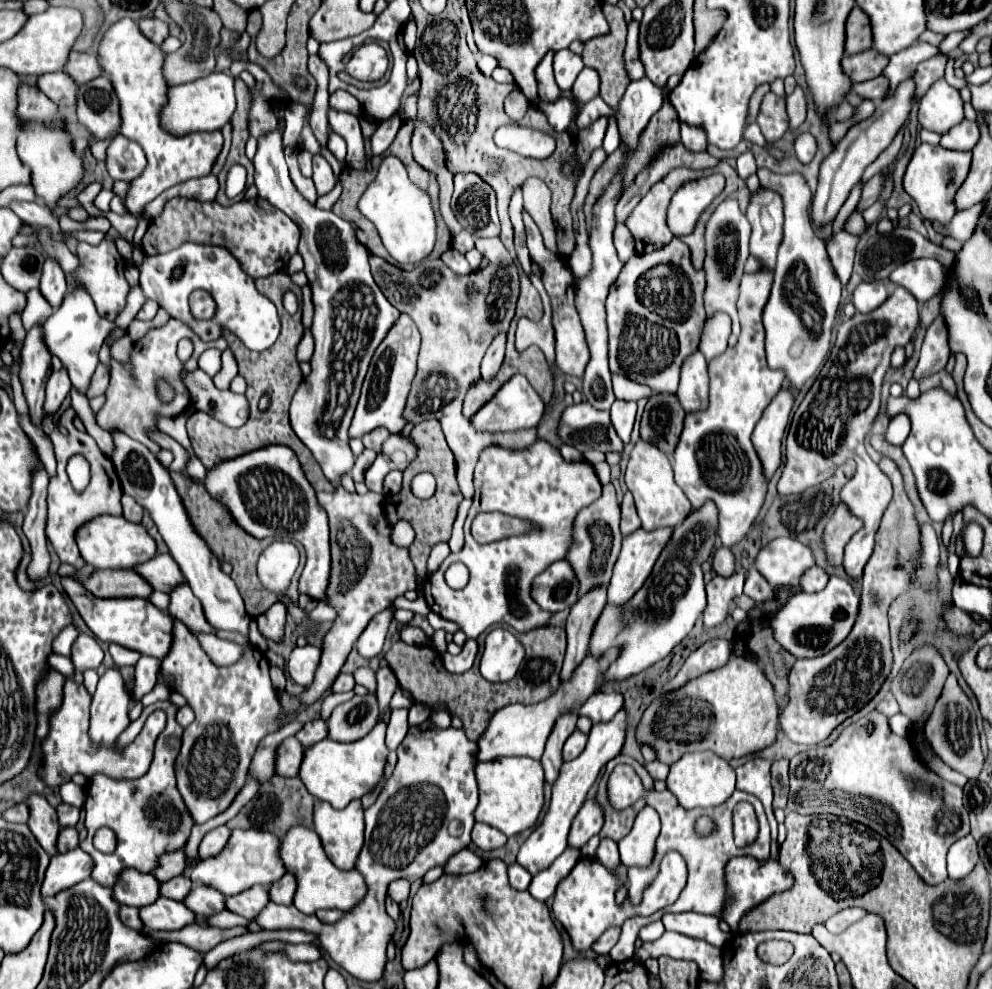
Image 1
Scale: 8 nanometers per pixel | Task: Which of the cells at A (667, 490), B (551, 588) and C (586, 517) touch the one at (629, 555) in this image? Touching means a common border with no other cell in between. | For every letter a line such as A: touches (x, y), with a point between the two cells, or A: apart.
A: touches (656, 527)
B: apart
C: touches (615, 561)

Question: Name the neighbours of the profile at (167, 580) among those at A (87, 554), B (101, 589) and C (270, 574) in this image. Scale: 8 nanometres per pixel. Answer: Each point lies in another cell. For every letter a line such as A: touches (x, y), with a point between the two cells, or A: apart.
A: touches (144, 561)
B: touches (143, 578)
C: apart

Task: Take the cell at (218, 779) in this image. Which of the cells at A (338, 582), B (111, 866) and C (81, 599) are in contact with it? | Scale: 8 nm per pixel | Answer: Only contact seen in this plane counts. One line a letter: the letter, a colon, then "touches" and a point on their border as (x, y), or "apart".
A: touches (282, 709)
B: touches (176, 781)
C: touches (171, 639)

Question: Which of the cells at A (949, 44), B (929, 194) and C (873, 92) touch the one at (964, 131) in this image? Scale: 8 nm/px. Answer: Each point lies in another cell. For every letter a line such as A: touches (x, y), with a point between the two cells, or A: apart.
A: apart
B: touches (954, 148)
C: apart

